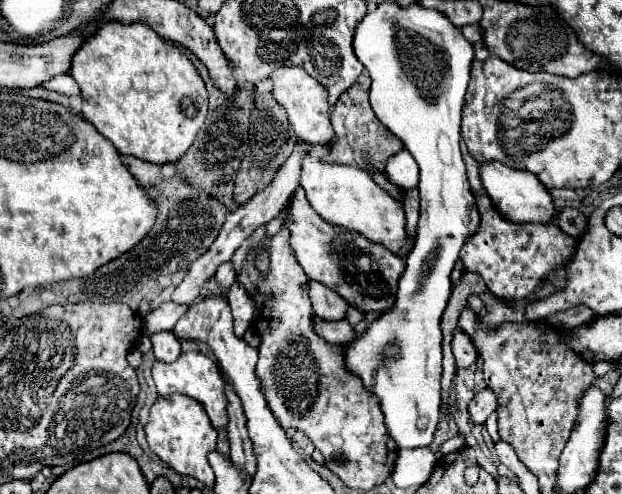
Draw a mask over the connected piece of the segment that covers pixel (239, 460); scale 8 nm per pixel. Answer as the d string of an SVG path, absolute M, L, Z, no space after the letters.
M225 381L225 395L229 399L229 443L231 443L231 463L241 471L247 473L249 477L253 477L257 463L253 461L253 449L251 449L251 441L247 435L247 427L245 427L245 415L241 409L241 401L237 401L233 389L229 389L229 383Z

